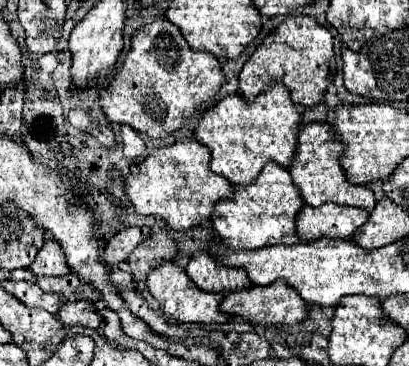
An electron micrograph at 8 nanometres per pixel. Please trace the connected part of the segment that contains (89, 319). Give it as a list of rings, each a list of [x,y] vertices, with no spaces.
[[[76,300],[76,302],[66,302],[60,312],[58,318],[64,326],[88,326],[88,328],[98,328],[102,324],[100,314],[96,312],[96,304],[90,300]]]

